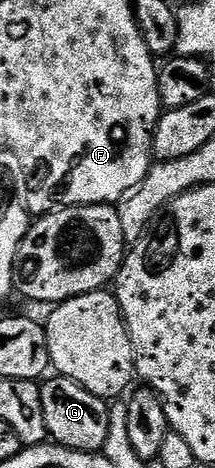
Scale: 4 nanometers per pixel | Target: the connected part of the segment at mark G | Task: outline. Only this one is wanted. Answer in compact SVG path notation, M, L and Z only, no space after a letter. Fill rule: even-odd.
M45 378L40 383L42 411L46 413L46 427L51 442L61 447L68 447L71 451L103 452L112 420L109 400L94 397L90 389L82 389L82 385L69 379L51 378Z

